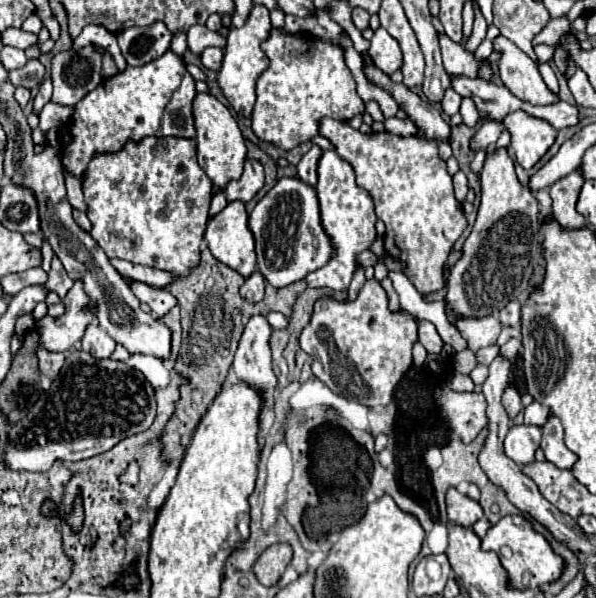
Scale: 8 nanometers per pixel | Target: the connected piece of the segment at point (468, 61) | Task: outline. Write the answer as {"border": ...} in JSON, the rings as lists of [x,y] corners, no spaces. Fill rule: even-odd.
{"border":[[[445,34],[439,36],[439,44],[441,44],[441,54],[443,54],[443,66],[451,78],[459,78],[459,76],[477,78],[479,76],[481,62],[471,52],[451,42]]]}

